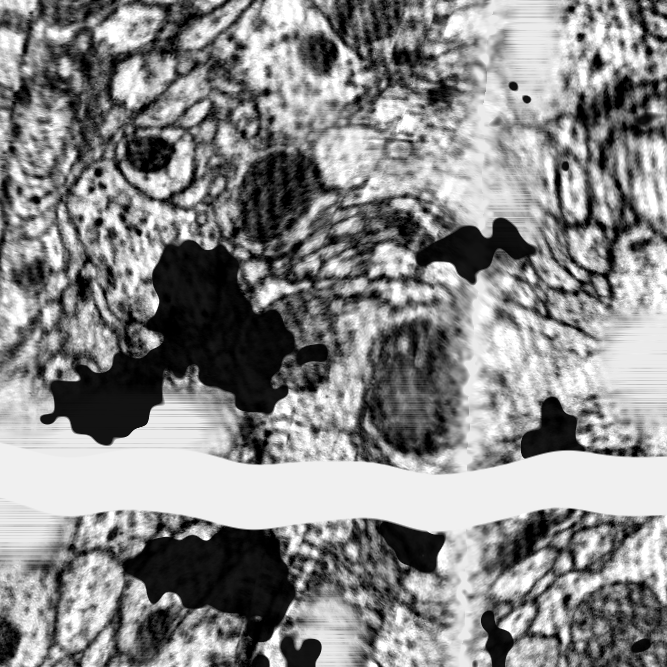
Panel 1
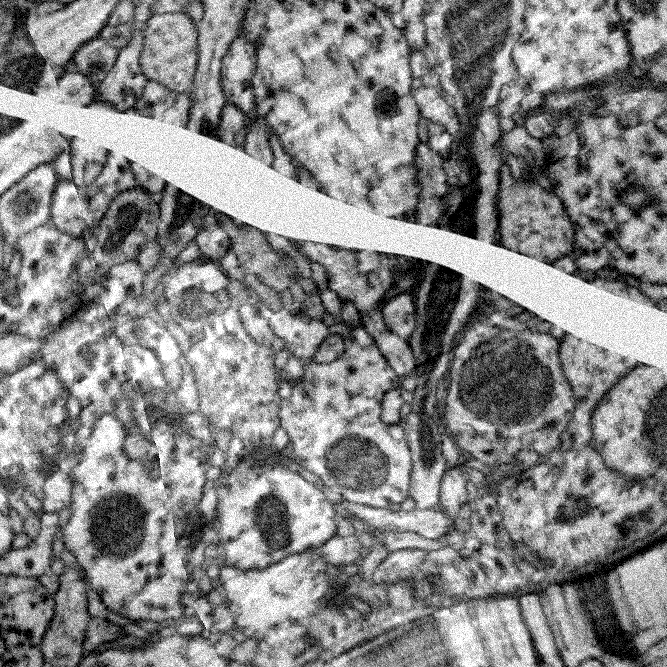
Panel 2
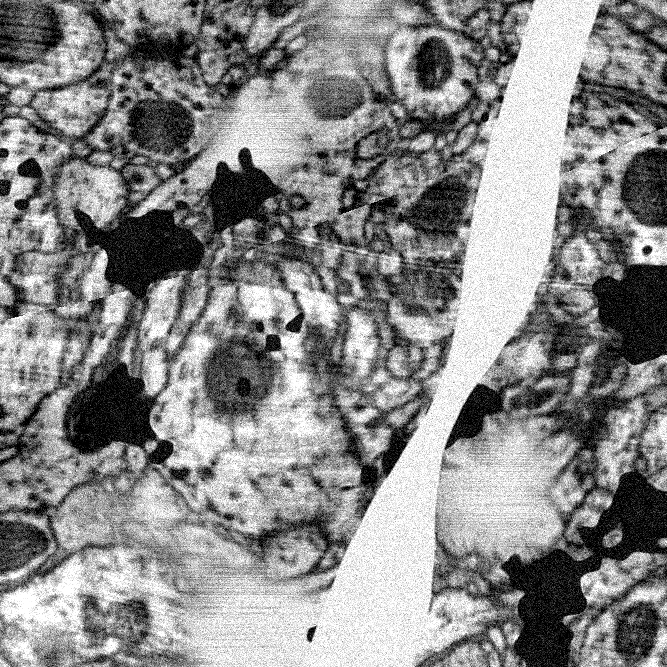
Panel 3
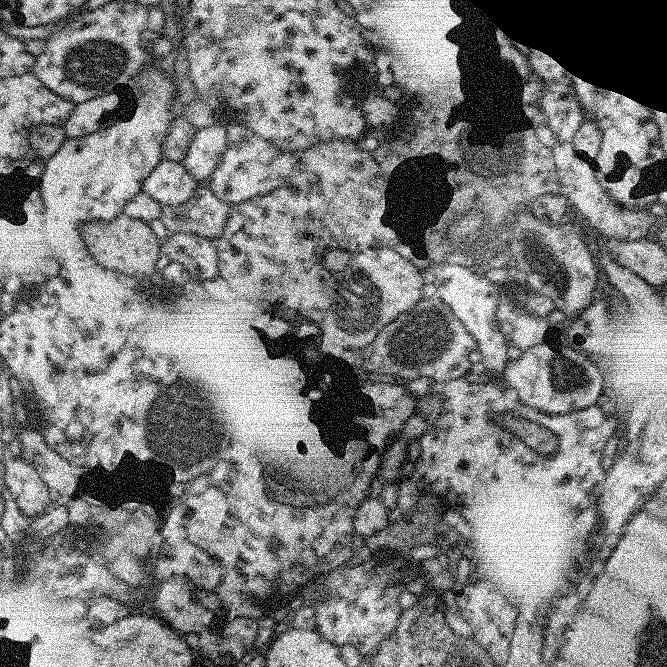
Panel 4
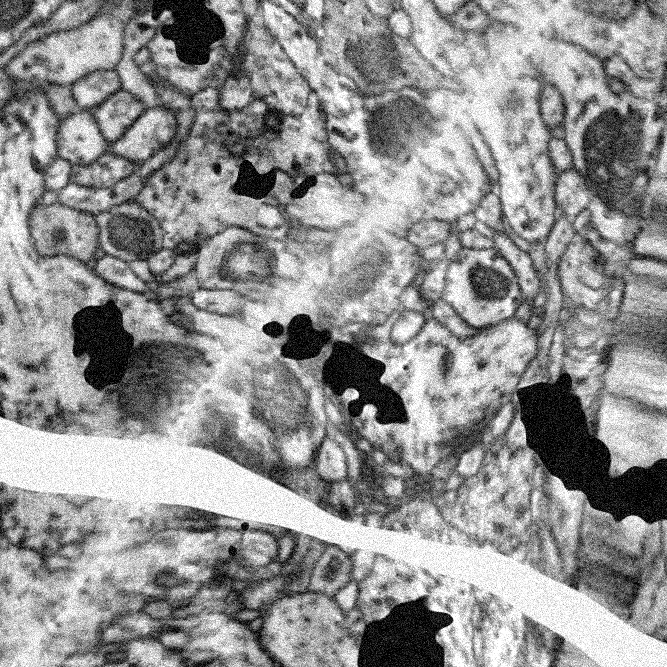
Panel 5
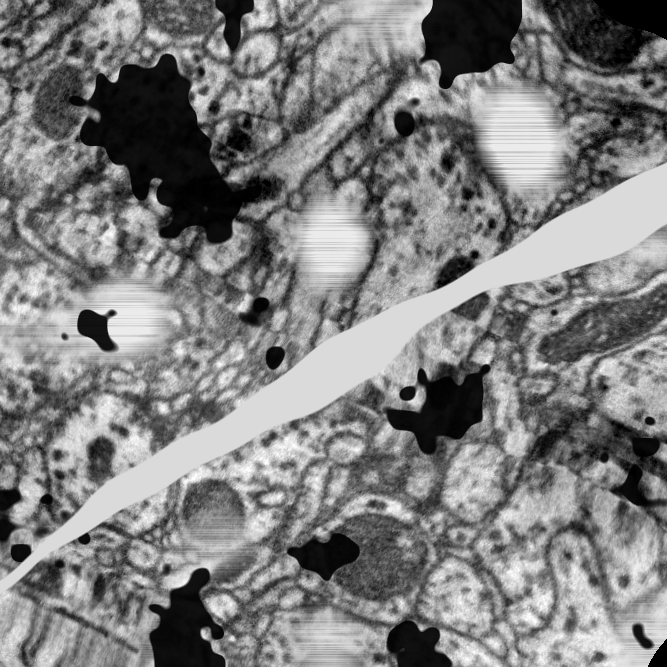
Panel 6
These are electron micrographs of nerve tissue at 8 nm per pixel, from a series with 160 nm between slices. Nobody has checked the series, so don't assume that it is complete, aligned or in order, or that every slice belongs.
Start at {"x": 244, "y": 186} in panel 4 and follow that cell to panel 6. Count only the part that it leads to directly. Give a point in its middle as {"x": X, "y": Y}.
{"x": 255, "y": 52}

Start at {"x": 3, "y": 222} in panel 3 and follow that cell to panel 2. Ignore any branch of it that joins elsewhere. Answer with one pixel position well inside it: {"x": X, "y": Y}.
{"x": 588, "y": 163}

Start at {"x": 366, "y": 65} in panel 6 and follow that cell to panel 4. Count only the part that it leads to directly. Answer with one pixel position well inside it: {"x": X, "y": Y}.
{"x": 126, "y": 244}

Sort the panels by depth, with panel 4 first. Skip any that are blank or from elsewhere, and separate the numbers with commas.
4, 1, 5, 3, 2, 6

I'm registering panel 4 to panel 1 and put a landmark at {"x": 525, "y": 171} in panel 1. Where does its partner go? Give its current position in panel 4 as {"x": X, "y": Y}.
{"x": 238, "y": 191}

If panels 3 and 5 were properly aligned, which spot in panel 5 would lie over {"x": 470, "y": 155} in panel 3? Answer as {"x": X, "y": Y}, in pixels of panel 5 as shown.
{"x": 408, "y": 228}

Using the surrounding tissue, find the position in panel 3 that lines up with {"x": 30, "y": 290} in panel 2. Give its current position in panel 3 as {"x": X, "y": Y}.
{"x": 642, "y": 430}

